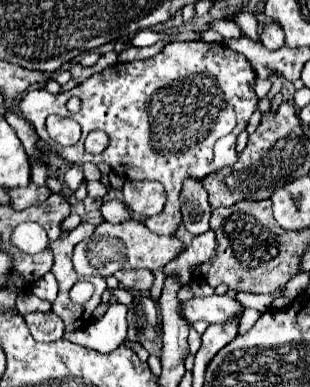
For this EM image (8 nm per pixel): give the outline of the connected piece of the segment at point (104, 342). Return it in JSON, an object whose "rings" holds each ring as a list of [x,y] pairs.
{"rings":[[[111,304],[107,314],[101,320],[89,324],[85,329],[67,332],[63,338],[101,354],[113,352],[115,348],[127,342],[125,314],[127,314],[127,308],[123,308],[123,304]]]}

